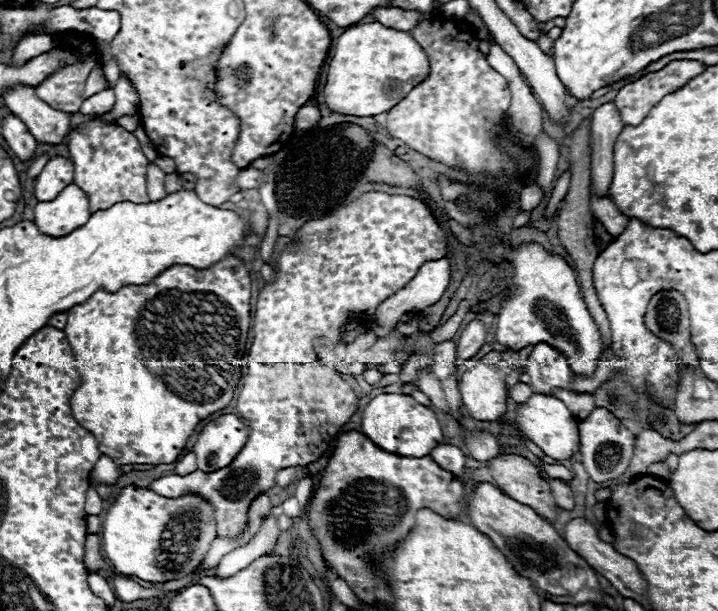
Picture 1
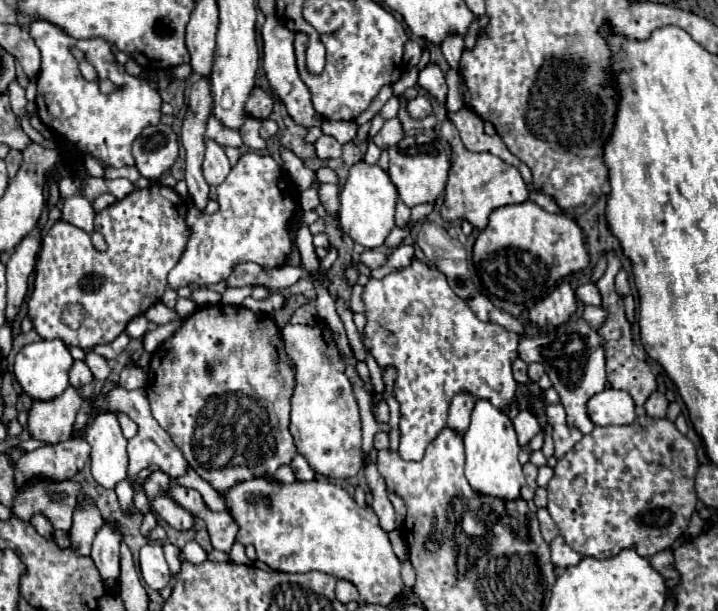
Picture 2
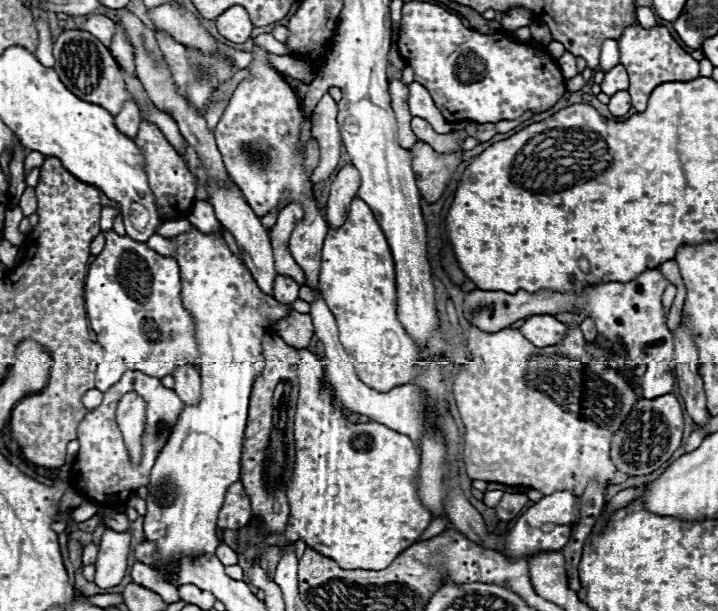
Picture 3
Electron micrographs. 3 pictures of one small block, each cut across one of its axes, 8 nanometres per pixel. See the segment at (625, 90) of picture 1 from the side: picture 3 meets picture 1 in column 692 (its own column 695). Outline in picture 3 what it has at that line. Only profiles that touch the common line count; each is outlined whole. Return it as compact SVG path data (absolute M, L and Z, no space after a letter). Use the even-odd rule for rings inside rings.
M634 22L632 26L624 28L622 36L618 38L618 46L620 46L620 64L626 66L628 76L630 76L630 96L632 96L632 106L638 112L646 110L648 98L652 94L652 90L664 82L670 80L694 80L698 78L698 62L680 48L680 44L670 36L670 32L666 28L654 26L654 28L642 28L638 22Z

